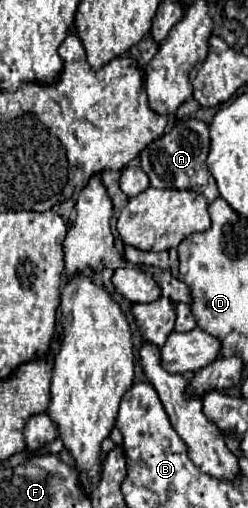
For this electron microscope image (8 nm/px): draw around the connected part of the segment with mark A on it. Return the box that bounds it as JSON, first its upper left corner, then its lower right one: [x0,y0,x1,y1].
[140,119,218,203]

